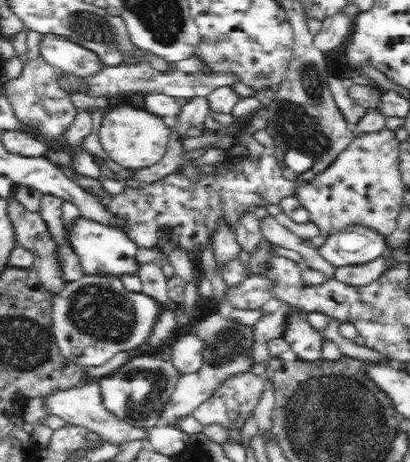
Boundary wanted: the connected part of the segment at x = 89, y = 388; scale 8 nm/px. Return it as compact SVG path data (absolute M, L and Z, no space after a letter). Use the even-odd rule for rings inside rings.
M85 379L75 387L51 387L49 391L41 393L37 398L41 400L41 406L45 408L46 413L56 414L69 423L78 423L79 425L90 427L110 443L122 444L123 442L128 442L136 438L143 438L147 432L144 428L131 427L125 422L115 420L115 417L111 416L111 414L103 408L101 396L99 396L97 379Z

